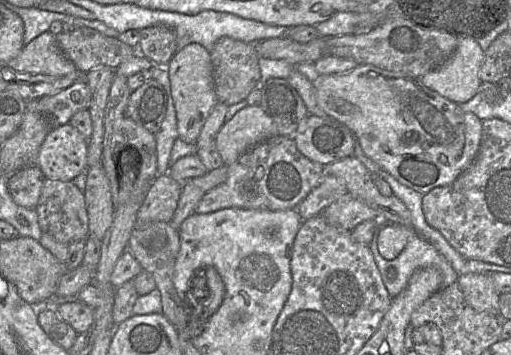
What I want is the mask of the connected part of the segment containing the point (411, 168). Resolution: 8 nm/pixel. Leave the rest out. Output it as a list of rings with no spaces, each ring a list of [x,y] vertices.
[[[363,64],[348,73],[319,75],[312,84],[318,106],[351,130],[364,154],[399,183],[421,194],[451,184],[476,158],[482,135],[482,120],[472,112],[462,111],[460,104],[427,88],[420,77]]]

